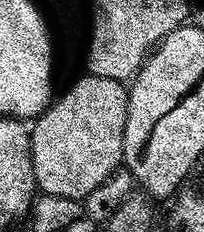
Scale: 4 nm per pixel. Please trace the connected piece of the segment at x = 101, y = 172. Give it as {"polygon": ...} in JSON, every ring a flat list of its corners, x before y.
{"polygon":[[84,73,63,95,30,123,31,159,35,185,44,194,81,200,101,184,123,160,123,133,127,119,128,87,120,79]]}

